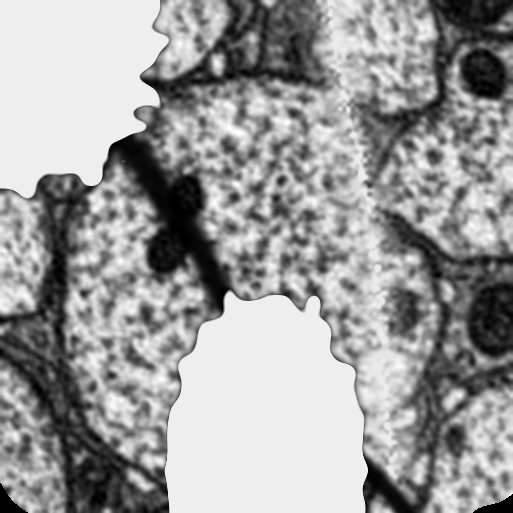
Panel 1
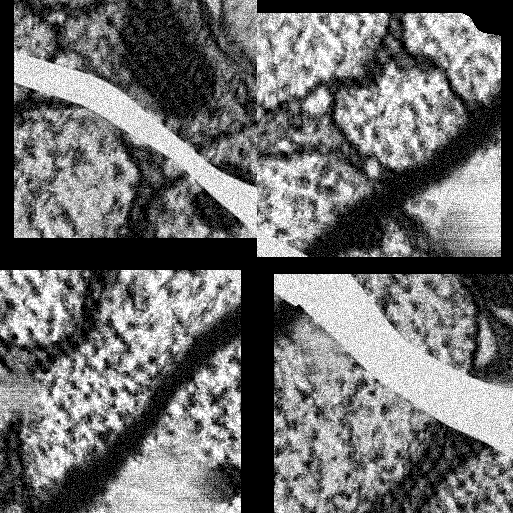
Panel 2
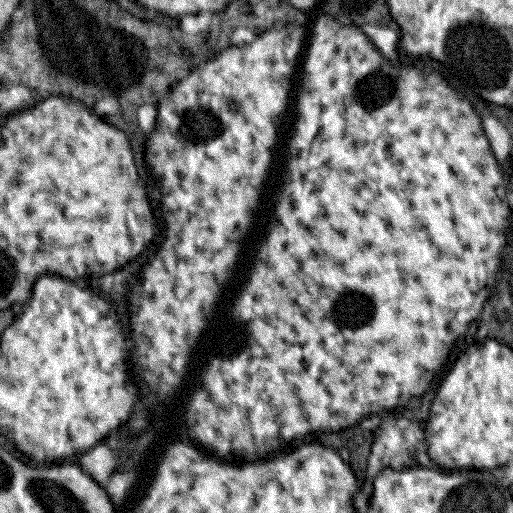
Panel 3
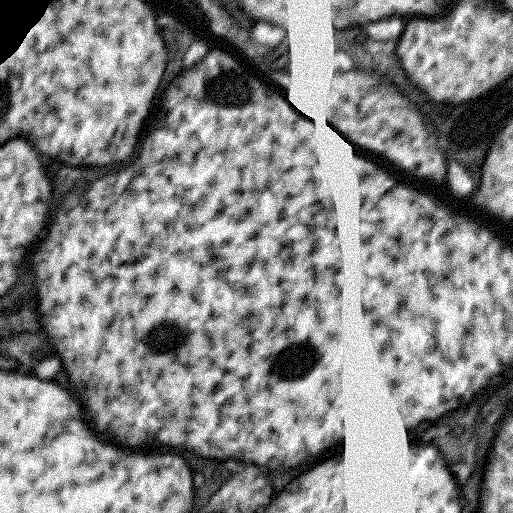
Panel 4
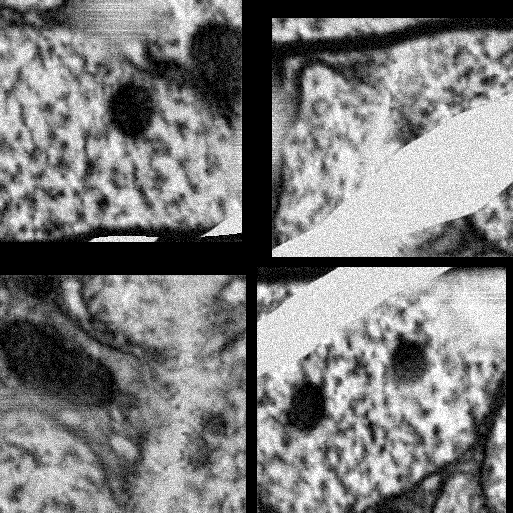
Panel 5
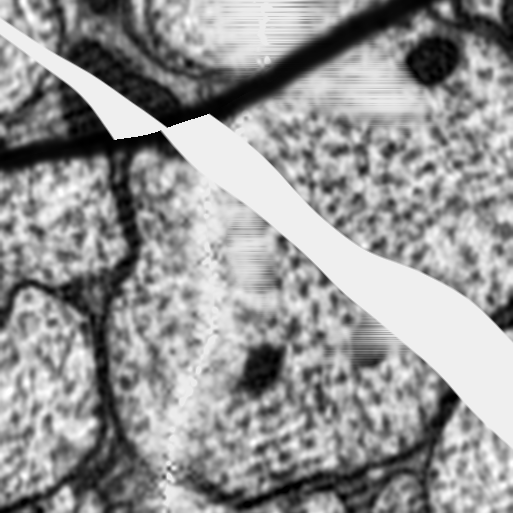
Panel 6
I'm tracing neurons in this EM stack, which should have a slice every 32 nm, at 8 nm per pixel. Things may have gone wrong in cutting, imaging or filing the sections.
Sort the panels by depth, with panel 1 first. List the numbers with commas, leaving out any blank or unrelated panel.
1, 4, 3, 2, 5, 6

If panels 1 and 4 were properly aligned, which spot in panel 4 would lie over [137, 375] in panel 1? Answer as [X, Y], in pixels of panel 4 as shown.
[449, 330]

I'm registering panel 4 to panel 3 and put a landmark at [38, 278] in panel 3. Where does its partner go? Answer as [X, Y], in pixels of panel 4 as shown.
[17, 135]

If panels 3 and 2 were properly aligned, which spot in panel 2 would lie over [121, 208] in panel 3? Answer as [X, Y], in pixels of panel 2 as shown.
[54, 289]

